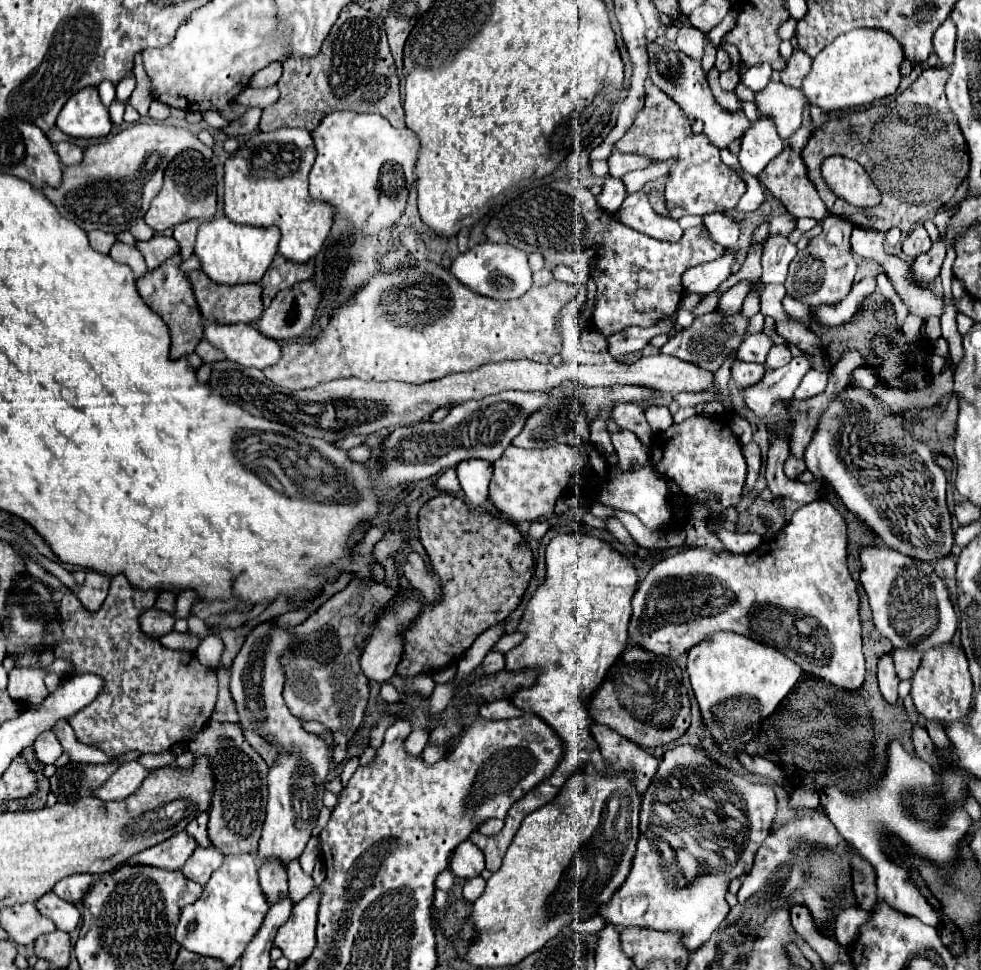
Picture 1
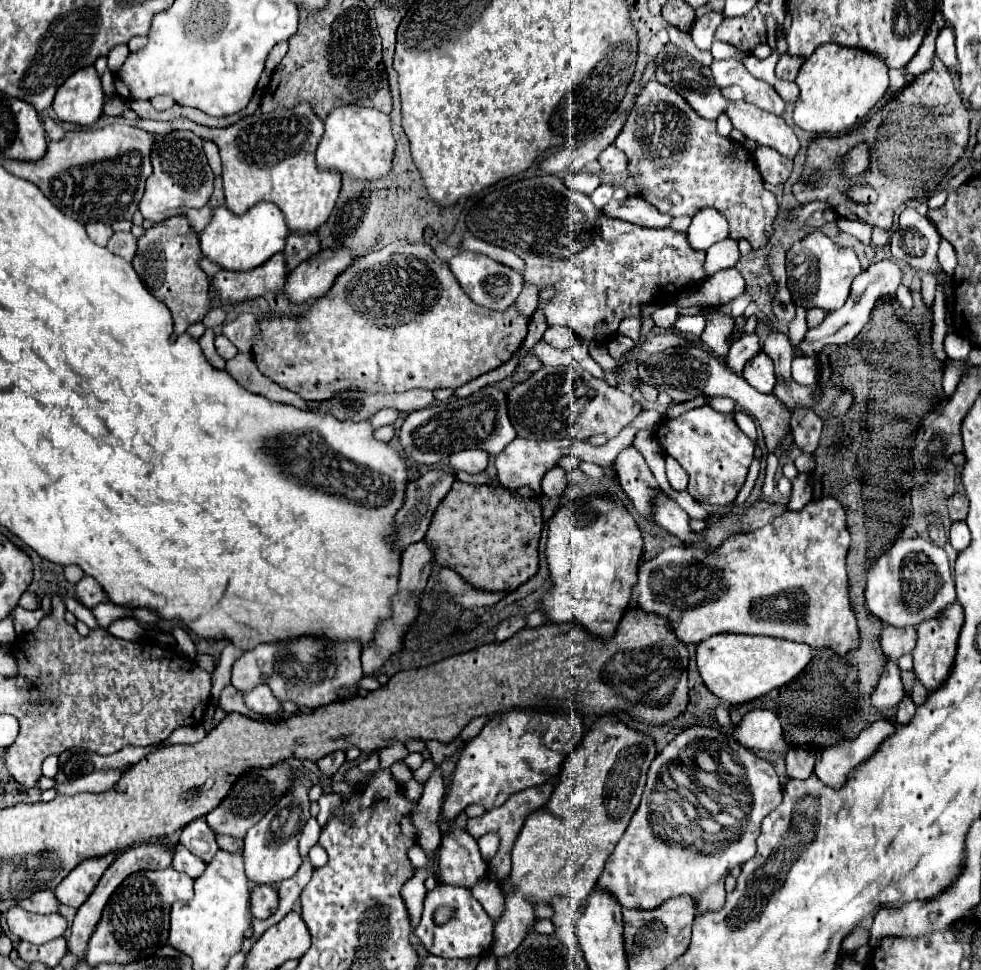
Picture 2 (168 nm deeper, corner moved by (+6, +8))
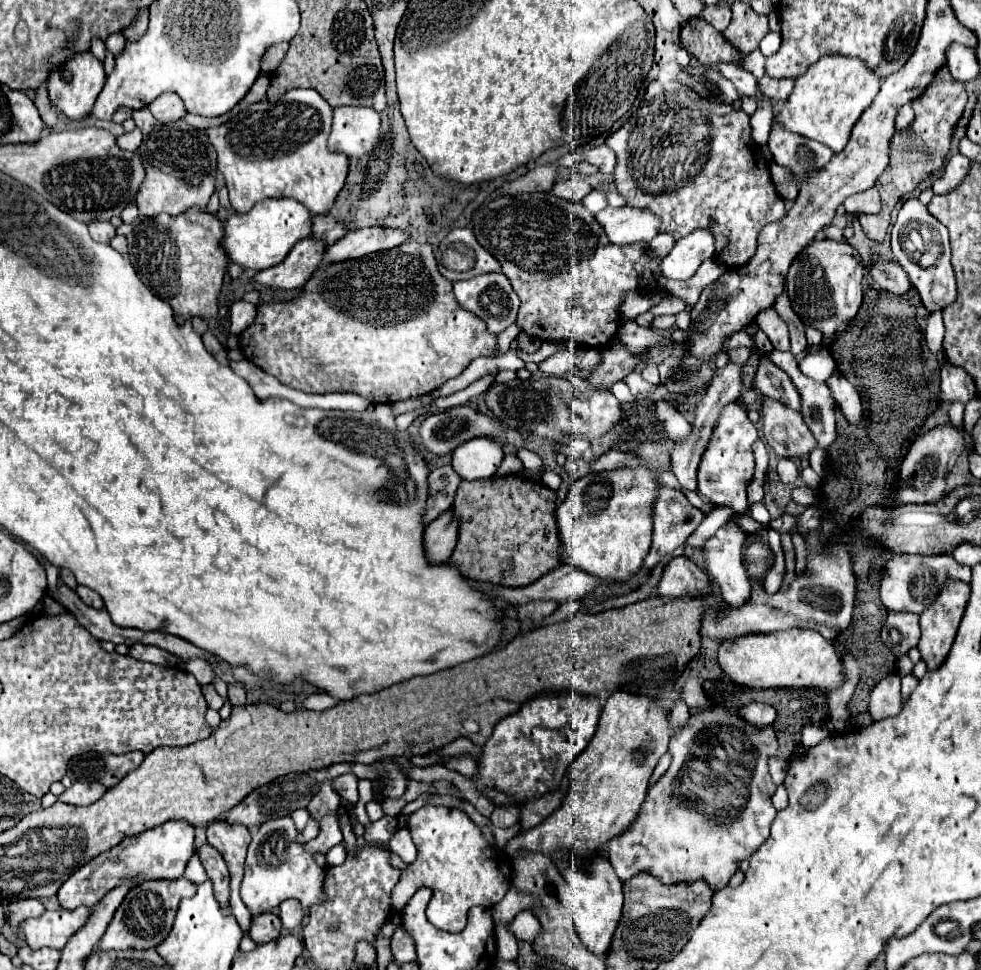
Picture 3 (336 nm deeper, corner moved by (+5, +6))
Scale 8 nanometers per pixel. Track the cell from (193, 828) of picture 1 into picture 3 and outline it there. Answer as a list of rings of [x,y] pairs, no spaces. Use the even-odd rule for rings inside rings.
[[[209,842],[199,846],[197,856],[199,856],[207,876],[213,882],[213,890],[215,890],[219,904],[227,906],[229,904],[229,872],[227,872],[227,864],[225,864],[223,856]]]

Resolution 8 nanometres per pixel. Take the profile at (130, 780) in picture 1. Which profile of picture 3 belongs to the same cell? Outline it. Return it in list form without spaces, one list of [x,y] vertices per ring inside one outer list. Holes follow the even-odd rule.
[[[73,782],[73,786],[67,788],[59,796],[59,802],[87,806],[87,804],[93,804],[95,800],[99,800],[105,794],[105,790],[107,788],[101,786],[101,782]]]

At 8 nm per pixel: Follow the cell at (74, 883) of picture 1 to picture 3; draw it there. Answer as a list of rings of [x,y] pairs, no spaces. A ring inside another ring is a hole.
[[[165,822],[153,830],[145,830],[145,834],[137,834],[133,838],[125,838],[113,850],[99,854],[93,862],[81,866],[75,874],[67,878],[67,882],[59,888],[57,898],[61,908],[75,910],[79,906],[95,906],[111,888],[115,888],[125,878],[141,878],[141,880],[159,880],[159,878],[179,878],[185,872],[185,864],[193,854],[193,826],[187,822]]]

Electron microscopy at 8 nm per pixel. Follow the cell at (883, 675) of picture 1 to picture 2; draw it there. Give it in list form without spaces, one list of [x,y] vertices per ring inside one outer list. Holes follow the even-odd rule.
[[[890,660],[886,676],[880,676],[876,690],[872,692],[872,704],[876,708],[896,708],[902,696],[904,696],[904,688],[900,680],[900,668]]]

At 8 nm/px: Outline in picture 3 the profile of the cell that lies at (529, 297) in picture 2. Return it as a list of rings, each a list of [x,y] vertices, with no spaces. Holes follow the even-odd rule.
[[[513,322],[513,326],[509,326],[507,330],[503,330],[501,334],[499,334],[499,352],[497,354],[503,354],[503,352],[507,352],[509,350],[509,344],[519,336],[519,332],[521,332],[521,328]]]

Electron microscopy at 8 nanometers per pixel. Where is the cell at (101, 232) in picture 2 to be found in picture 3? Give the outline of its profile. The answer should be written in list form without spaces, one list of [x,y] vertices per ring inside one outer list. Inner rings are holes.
[[[91,222],[89,232],[95,242],[103,242],[103,244],[109,244],[111,238],[115,236],[115,228],[111,226],[111,222]]]

